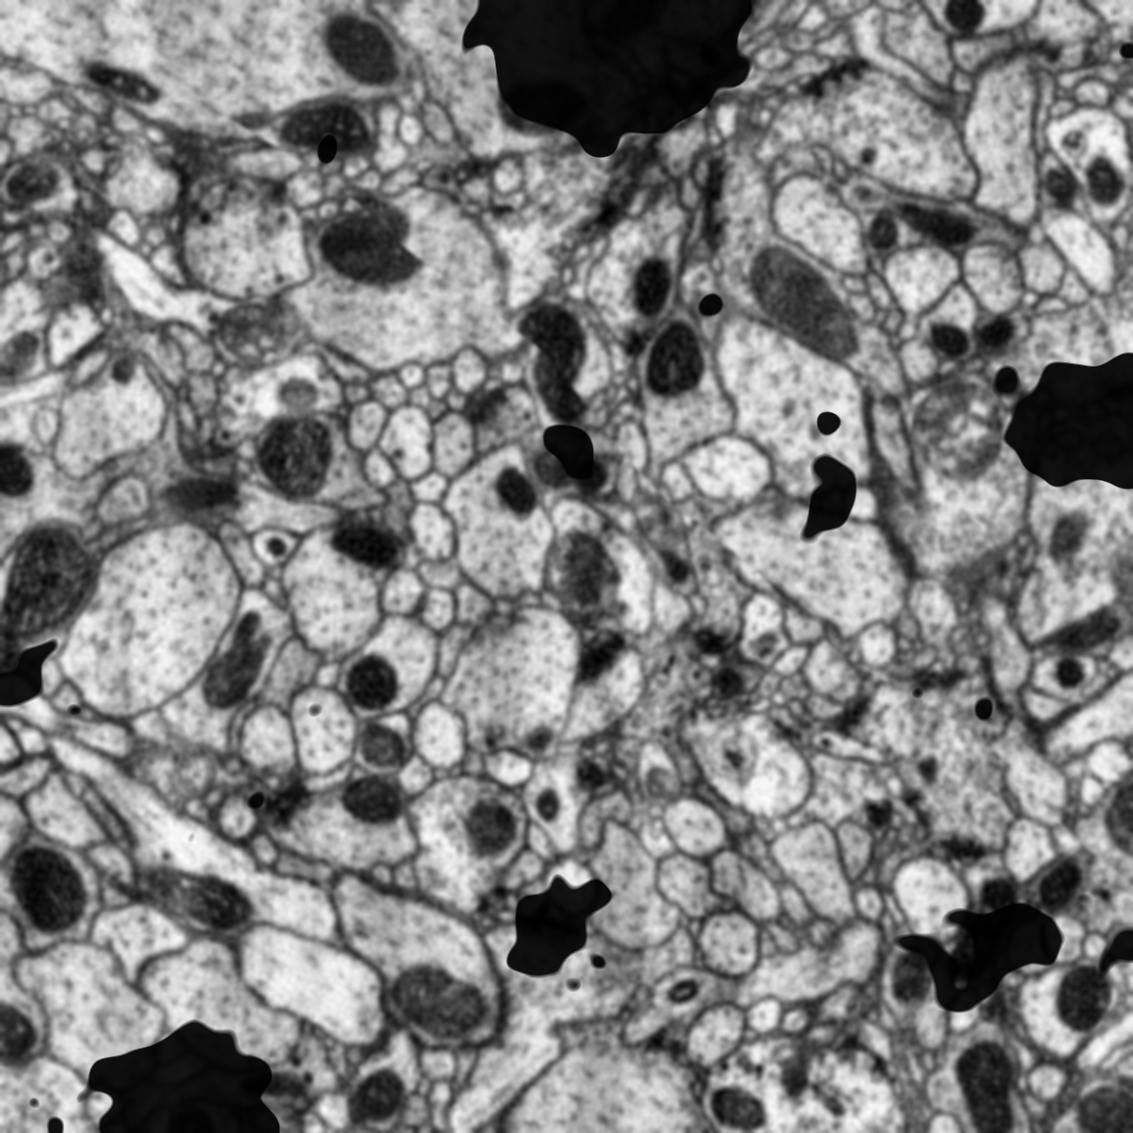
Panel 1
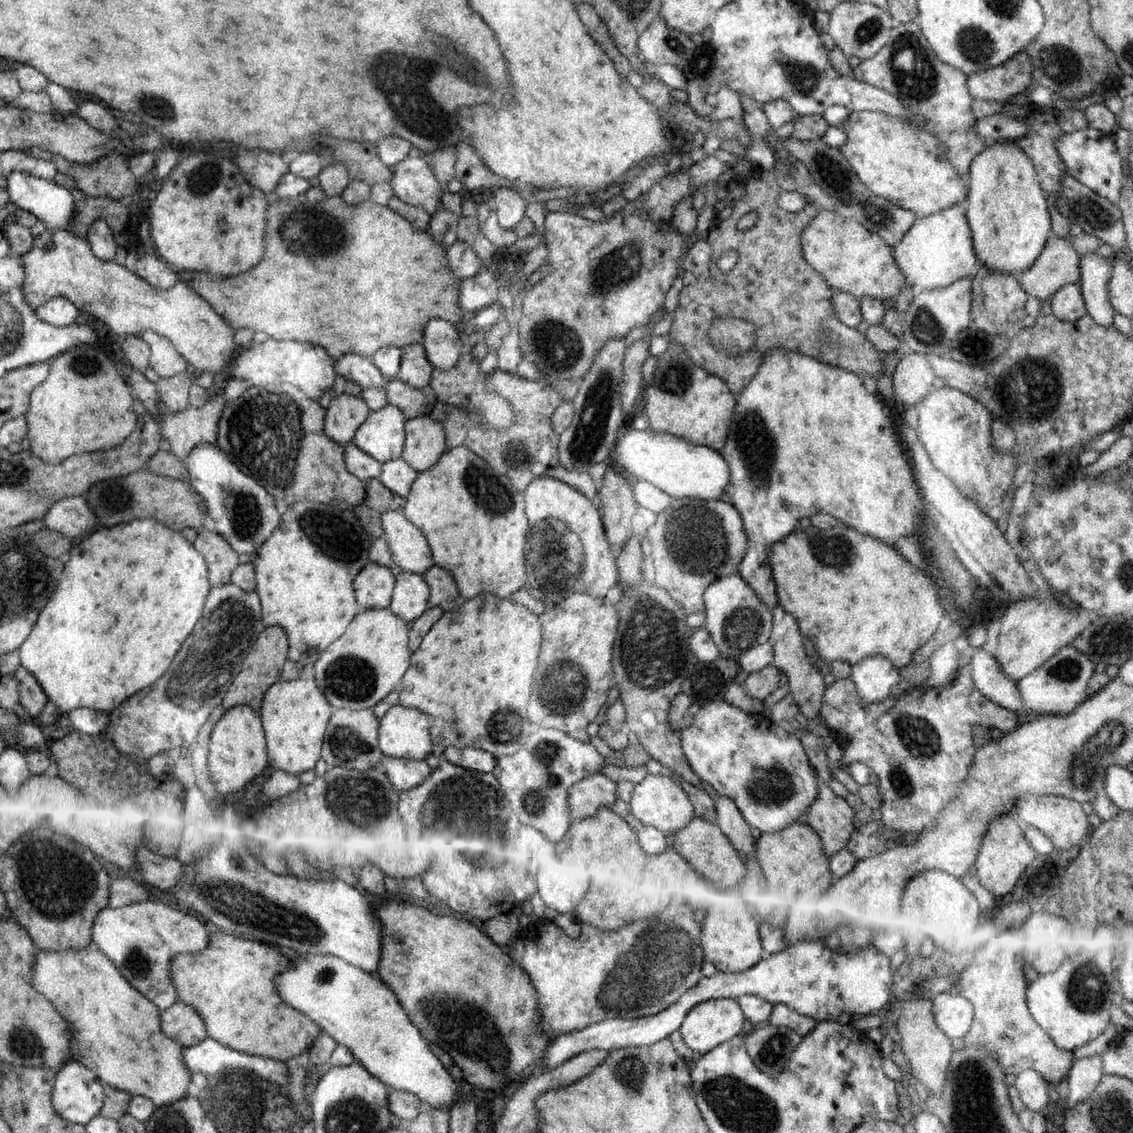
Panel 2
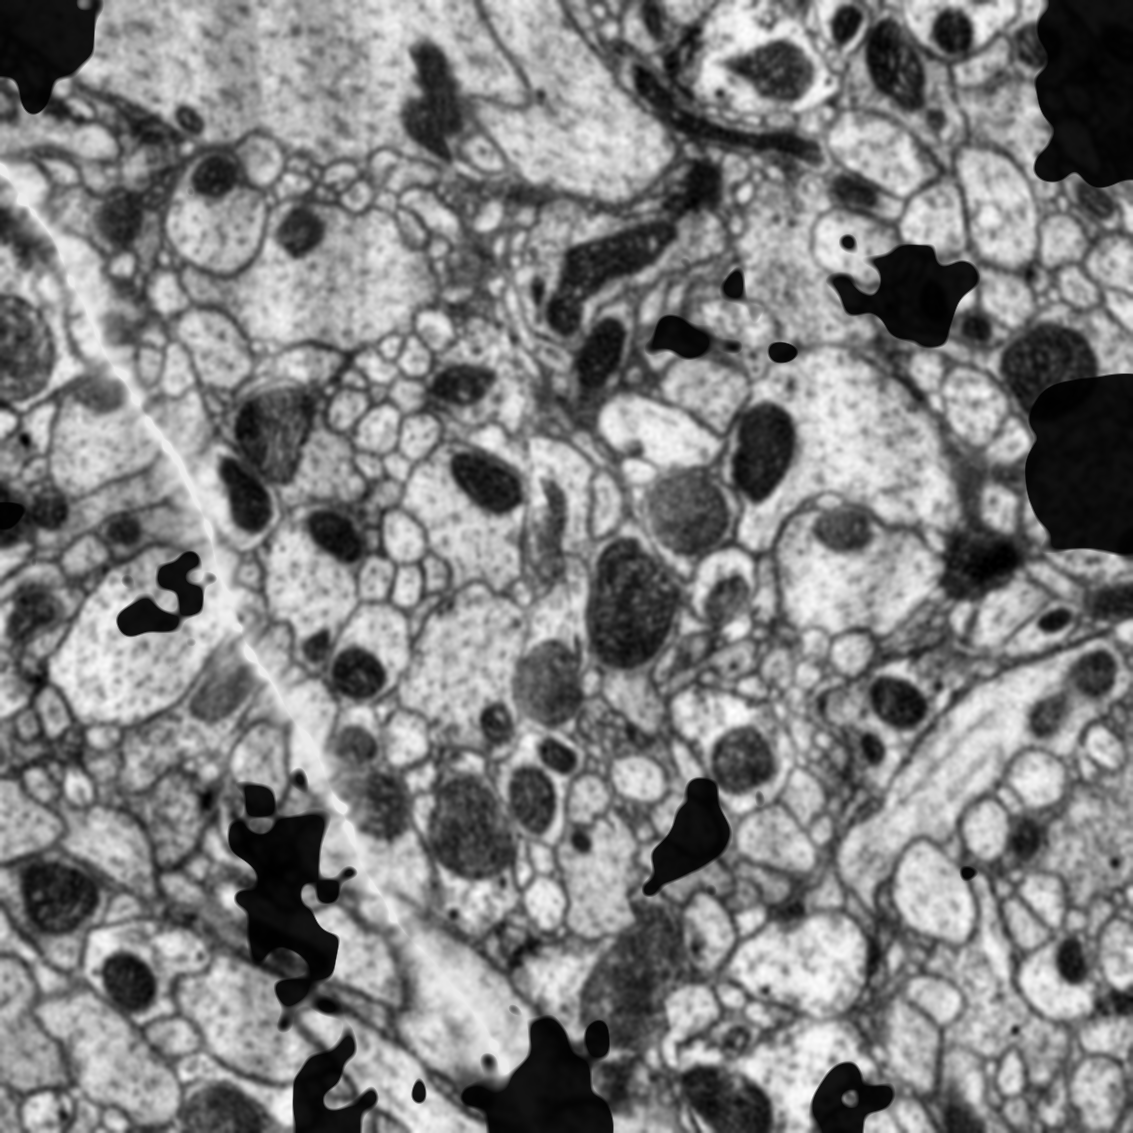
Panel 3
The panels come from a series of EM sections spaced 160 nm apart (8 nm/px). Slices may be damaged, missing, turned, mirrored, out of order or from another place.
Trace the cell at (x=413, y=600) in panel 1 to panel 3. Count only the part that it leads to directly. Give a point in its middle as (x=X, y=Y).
(x=376, y=580)

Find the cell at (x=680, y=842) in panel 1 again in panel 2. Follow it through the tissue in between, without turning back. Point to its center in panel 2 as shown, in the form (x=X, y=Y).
(x=659, y=803)

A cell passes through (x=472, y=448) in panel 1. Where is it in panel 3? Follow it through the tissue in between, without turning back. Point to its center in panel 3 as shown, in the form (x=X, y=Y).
(x=422, y=432)

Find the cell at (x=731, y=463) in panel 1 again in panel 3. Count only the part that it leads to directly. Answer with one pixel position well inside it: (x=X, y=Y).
(x=633, y=425)

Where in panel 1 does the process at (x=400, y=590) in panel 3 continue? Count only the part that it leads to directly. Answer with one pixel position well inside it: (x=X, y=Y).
(x=438, y=613)

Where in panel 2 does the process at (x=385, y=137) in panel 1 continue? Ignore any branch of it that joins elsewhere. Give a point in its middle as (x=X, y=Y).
(x=413, y=182)

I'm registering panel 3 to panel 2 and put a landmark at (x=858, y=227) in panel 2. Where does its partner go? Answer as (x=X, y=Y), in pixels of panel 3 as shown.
(x=855, y=215)

